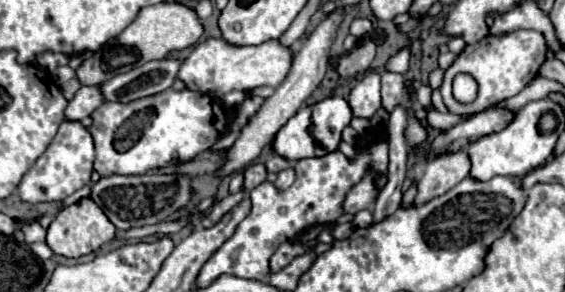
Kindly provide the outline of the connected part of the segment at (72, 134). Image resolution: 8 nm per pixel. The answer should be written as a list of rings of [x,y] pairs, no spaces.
[[[63,121],[55,139],[47,147],[47,151],[35,161],[35,165],[23,175],[19,181],[17,193],[25,203],[43,203],[43,201],[63,201],[73,195],[77,189],[89,183],[93,173],[93,139],[91,133],[81,123]]]

